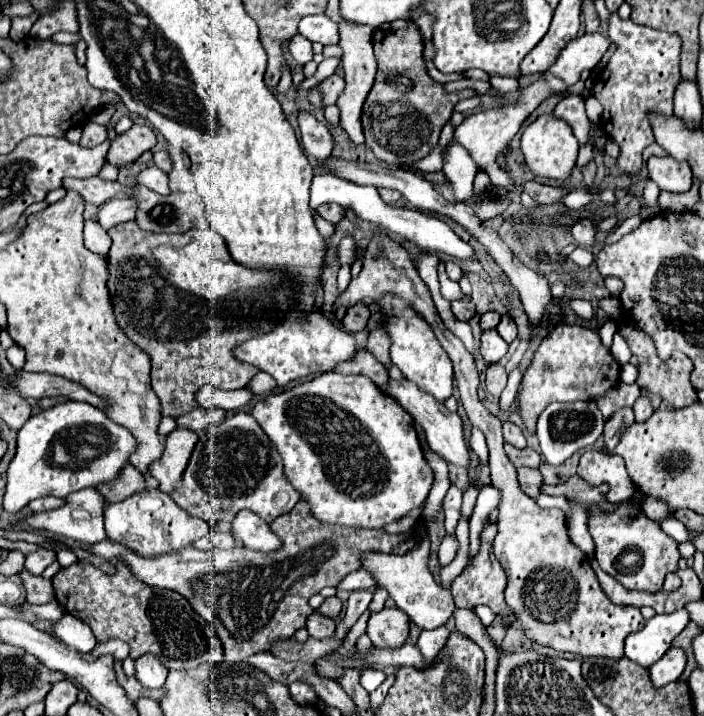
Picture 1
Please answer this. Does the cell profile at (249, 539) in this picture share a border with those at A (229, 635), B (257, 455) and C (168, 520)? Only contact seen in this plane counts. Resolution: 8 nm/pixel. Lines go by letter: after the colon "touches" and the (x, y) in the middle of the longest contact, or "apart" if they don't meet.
A: touches (265, 551)
B: touches (253, 512)
C: apart

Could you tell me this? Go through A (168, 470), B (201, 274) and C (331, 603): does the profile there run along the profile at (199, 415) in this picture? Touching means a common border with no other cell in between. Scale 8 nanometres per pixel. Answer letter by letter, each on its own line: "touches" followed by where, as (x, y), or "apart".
A: touches (188, 428)
B: touches (185, 413)
C: apart

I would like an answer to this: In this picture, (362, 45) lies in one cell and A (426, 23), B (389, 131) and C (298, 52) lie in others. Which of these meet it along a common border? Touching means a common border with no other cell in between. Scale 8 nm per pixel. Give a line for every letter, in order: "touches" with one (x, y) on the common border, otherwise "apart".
A: apart
B: touches (372, 84)
C: apart

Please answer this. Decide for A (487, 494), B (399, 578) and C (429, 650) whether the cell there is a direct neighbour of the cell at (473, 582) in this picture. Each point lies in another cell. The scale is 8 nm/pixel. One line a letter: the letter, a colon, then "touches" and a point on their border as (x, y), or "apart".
A: touches (479, 538)
B: touches (452, 597)
C: apart

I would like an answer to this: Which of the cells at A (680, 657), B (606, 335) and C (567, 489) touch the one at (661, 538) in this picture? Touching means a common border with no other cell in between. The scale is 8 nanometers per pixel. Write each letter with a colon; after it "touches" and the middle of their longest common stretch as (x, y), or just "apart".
A: apart
B: apart
C: touches (604, 510)

